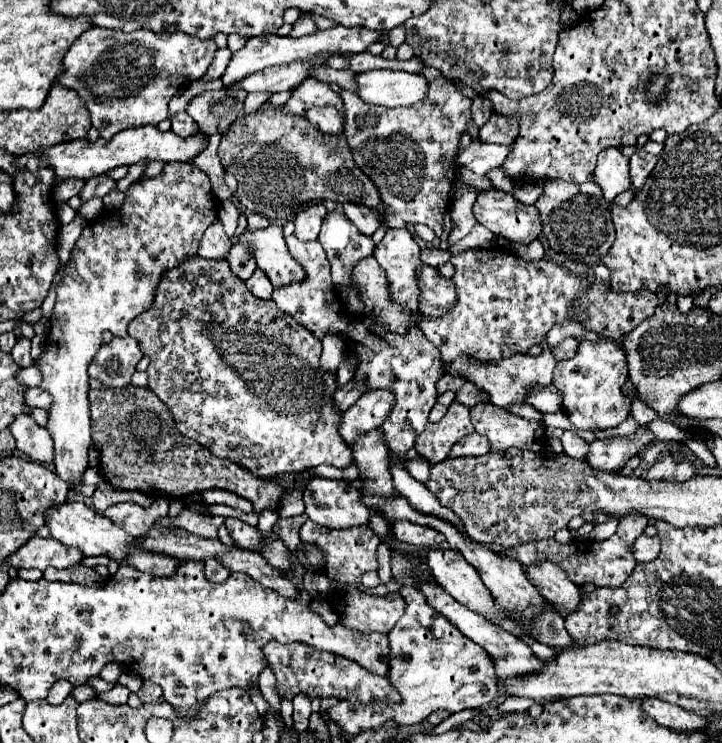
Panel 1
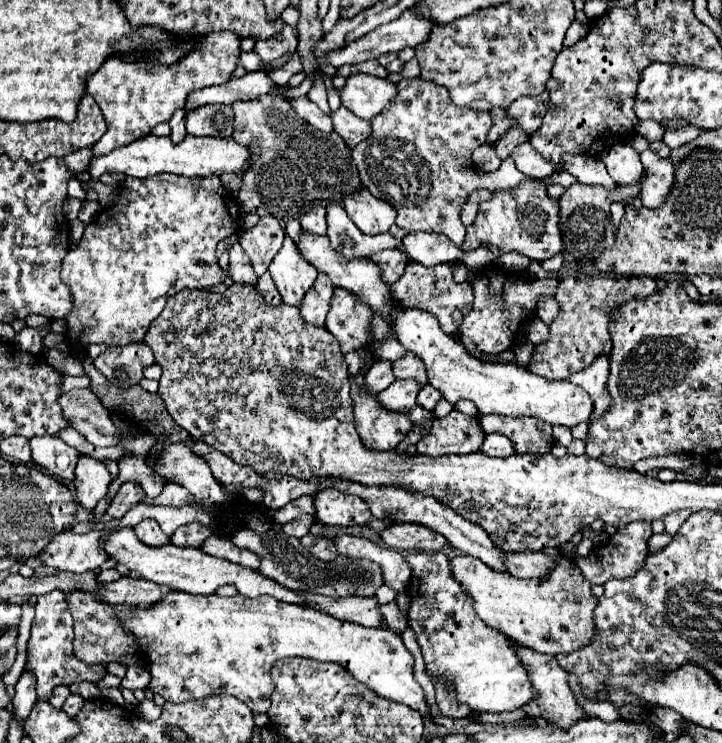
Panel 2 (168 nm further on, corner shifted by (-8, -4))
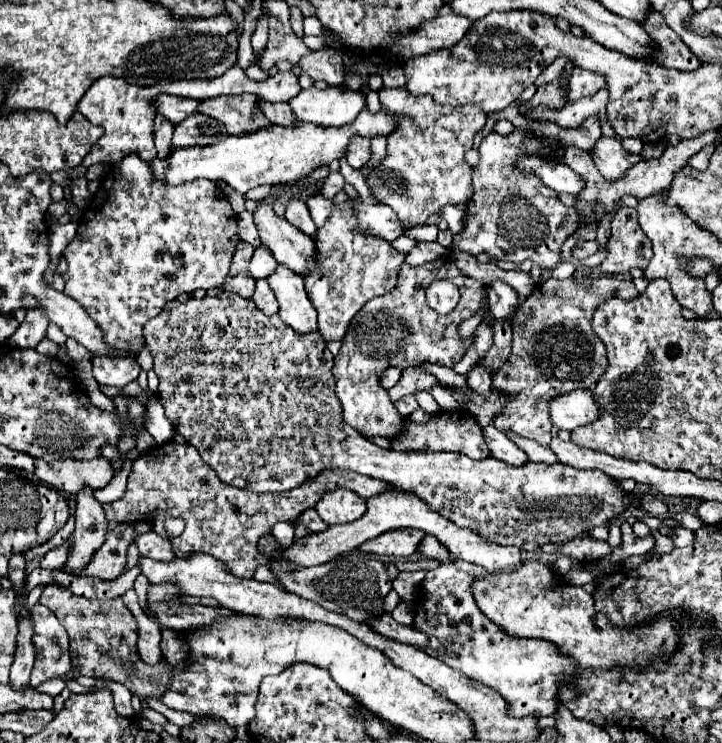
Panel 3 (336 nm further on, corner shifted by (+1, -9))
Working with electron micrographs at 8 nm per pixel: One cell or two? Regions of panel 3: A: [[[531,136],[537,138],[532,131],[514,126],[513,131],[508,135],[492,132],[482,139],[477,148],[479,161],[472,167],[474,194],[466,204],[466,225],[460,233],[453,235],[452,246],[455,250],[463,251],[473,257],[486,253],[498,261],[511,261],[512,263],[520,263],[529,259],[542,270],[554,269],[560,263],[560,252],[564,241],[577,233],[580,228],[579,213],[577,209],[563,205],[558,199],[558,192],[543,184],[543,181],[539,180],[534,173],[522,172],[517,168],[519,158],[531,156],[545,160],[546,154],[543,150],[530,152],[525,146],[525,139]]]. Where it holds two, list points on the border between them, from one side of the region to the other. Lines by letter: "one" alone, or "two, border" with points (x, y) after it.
A: one

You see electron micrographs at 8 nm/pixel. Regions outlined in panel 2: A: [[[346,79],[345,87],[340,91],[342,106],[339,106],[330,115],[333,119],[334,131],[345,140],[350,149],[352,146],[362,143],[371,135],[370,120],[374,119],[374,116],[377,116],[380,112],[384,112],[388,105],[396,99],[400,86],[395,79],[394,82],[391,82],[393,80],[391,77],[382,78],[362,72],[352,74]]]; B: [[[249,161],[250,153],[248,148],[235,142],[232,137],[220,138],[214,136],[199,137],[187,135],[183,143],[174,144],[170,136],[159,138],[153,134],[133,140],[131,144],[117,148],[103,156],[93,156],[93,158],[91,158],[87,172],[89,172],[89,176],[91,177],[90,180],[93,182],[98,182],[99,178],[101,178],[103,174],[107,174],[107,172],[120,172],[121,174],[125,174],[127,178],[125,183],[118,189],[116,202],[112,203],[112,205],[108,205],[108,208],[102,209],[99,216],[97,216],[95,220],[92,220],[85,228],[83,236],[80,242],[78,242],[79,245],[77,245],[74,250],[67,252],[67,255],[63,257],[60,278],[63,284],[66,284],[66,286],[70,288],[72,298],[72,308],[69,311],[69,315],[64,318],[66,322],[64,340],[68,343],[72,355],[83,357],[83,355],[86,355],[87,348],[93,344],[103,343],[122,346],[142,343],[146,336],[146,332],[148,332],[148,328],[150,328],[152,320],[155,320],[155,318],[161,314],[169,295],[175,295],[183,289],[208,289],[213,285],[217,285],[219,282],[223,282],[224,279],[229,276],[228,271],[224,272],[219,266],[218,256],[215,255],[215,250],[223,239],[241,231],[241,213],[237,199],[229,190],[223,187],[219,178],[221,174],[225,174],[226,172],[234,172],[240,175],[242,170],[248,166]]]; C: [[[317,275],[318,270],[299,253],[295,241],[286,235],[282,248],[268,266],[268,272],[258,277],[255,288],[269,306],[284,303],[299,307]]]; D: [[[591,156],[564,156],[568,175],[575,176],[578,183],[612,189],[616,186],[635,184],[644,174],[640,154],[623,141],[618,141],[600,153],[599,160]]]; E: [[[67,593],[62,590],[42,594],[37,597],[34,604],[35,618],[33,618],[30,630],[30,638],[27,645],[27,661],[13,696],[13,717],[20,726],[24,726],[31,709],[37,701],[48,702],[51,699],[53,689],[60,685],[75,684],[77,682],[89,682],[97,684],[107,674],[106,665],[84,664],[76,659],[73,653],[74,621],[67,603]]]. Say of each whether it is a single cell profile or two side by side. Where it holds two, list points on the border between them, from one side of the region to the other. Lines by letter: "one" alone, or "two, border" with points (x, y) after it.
A: two, border (342, 106), (356, 114), (369, 121)
B: two, border (219, 176), (213, 174), (188, 177), (163, 171), (145, 178), (127, 177)
C: two, border (268, 271), (276, 287), (282, 302)
D: two, border (600, 159), (605, 166), (606, 172), (617, 185)
E: two, border (24, 672), (29, 672), (35, 678), (35, 693), (38, 700)

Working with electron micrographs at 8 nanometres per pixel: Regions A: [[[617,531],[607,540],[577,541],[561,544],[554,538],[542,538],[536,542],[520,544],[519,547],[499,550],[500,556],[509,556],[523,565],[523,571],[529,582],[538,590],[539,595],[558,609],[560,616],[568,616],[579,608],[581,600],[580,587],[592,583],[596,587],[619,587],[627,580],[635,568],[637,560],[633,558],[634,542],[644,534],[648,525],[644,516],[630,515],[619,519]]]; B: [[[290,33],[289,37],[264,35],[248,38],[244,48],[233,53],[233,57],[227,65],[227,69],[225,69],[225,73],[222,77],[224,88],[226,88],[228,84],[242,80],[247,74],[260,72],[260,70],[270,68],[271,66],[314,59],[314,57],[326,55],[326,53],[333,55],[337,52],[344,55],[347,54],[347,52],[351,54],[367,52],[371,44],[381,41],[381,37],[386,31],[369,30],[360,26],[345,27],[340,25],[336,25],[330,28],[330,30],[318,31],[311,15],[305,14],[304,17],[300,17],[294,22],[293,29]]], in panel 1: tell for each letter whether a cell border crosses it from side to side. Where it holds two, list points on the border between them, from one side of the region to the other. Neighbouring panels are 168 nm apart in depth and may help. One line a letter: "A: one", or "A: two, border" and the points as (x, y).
A: two, border (523, 565), (540, 559), (551, 559), (556, 561), (568, 579), (579, 587)
B: two, border (317, 31), (299, 37), (289, 36)

